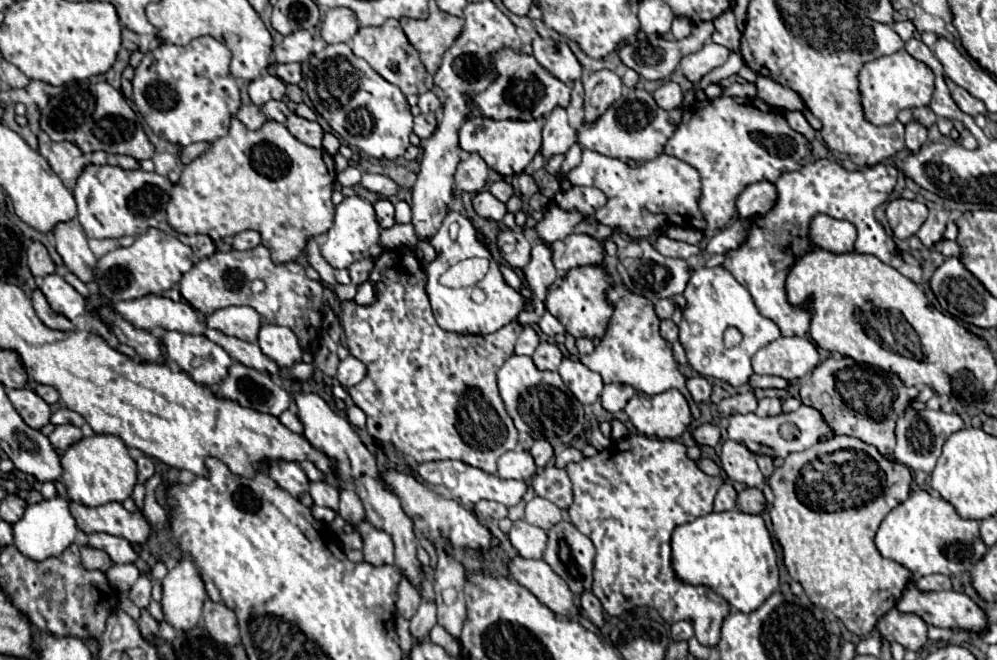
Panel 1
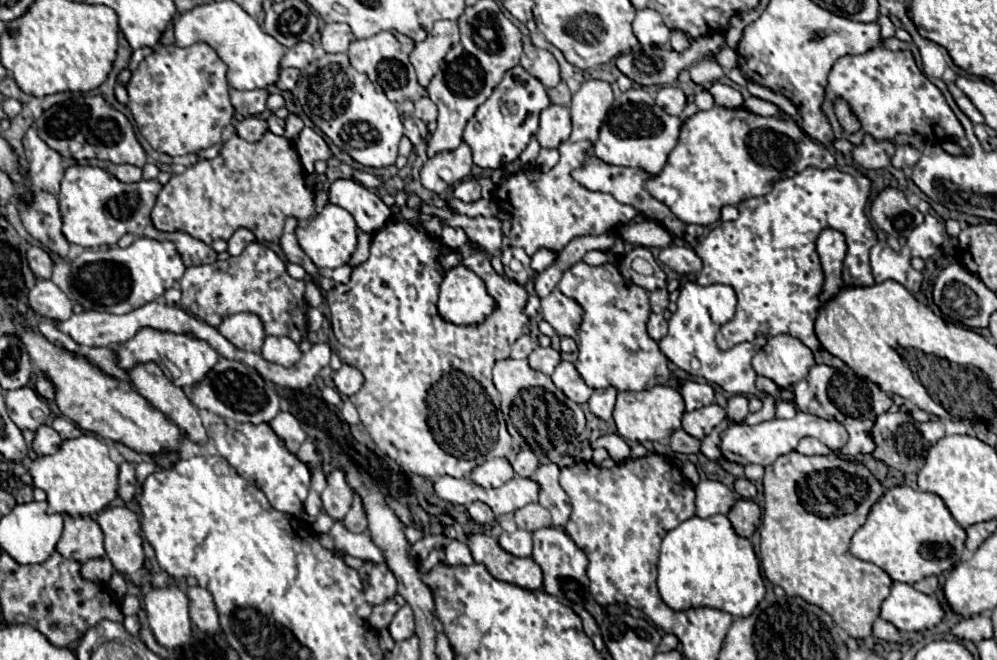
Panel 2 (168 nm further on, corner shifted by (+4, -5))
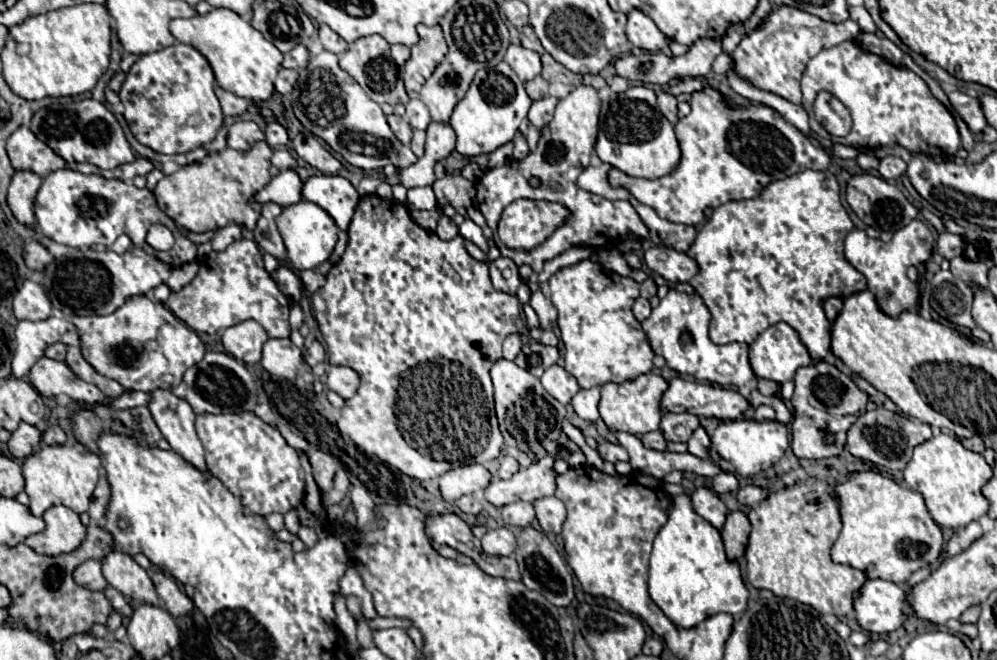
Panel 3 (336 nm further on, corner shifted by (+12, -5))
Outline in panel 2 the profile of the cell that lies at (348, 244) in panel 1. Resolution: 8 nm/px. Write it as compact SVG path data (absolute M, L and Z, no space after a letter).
M326 204L322 208L322 212L318 212L306 226L296 230L298 242L302 246L302 250L312 258L312 262L318 268L338 268L348 264L350 256L356 250L358 244L358 226L356 220L352 218L352 214L348 214L348 210L336 206L336 204Z

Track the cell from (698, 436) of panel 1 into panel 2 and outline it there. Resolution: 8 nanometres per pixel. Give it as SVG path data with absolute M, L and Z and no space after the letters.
M676 430L672 436L670 436L670 446L674 452L678 454L696 454L700 452L700 440L698 438L692 438L686 430Z

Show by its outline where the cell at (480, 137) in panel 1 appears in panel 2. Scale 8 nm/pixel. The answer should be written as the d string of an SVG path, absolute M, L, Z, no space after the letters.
M522 66L506 72L504 80L494 88L492 96L476 110L464 128L464 142L472 148L476 166L496 170L520 158L534 132L538 132L540 112L550 106L546 88Z

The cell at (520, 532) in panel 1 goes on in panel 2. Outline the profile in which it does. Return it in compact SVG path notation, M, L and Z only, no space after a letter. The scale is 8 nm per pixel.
M516 530L512 534L504 532L498 542L506 552L510 552L518 558L532 556L532 532L528 532L528 530Z

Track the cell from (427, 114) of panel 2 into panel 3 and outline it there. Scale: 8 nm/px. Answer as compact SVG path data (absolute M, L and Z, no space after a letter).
M412 98L408 104L406 104L406 120L412 128L418 128L418 130L424 130L428 124L430 124L430 114L428 114L428 108L418 100L418 98Z

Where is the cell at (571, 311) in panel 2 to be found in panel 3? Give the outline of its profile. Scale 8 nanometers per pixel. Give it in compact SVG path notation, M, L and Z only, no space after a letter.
M540 290L532 294L530 306L532 306L534 312L538 314L540 328L544 328L544 330L552 330L552 326L556 326L556 308L552 306L552 302L550 302Z

